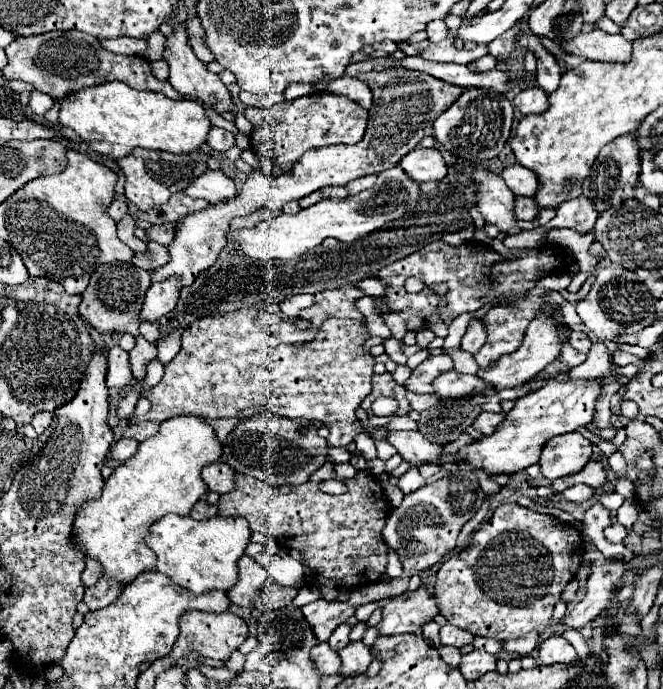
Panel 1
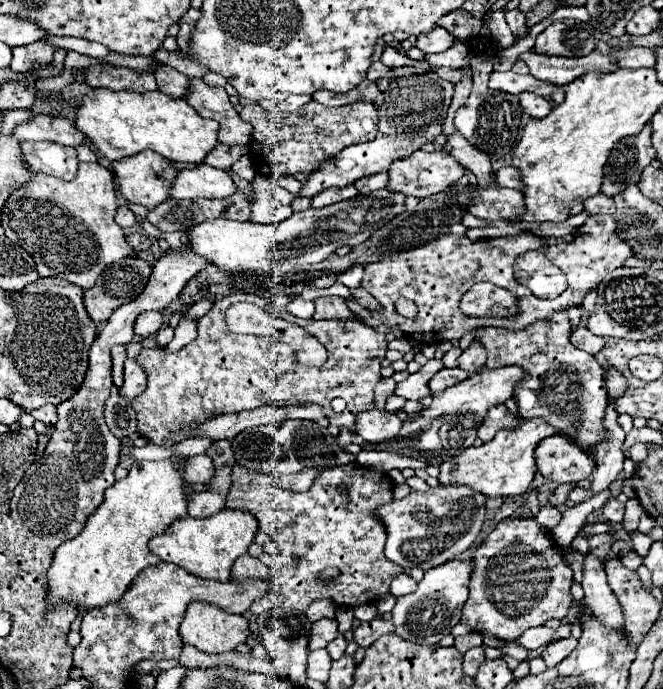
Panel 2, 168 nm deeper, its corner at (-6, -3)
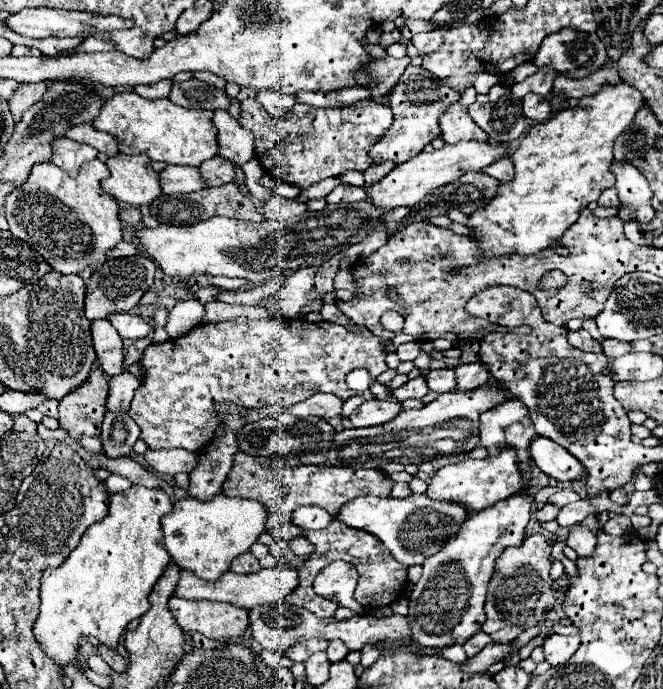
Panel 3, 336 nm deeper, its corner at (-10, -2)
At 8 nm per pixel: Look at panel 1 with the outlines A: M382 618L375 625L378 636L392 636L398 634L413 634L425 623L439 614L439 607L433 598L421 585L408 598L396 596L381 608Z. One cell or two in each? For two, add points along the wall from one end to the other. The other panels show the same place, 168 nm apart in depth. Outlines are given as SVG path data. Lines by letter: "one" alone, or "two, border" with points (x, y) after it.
A: one

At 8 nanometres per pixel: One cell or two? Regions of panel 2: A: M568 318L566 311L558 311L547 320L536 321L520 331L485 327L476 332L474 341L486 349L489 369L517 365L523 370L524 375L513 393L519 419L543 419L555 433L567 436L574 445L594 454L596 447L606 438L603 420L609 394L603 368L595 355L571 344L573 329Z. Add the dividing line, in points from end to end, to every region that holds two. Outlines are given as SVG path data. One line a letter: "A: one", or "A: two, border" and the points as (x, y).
A: one

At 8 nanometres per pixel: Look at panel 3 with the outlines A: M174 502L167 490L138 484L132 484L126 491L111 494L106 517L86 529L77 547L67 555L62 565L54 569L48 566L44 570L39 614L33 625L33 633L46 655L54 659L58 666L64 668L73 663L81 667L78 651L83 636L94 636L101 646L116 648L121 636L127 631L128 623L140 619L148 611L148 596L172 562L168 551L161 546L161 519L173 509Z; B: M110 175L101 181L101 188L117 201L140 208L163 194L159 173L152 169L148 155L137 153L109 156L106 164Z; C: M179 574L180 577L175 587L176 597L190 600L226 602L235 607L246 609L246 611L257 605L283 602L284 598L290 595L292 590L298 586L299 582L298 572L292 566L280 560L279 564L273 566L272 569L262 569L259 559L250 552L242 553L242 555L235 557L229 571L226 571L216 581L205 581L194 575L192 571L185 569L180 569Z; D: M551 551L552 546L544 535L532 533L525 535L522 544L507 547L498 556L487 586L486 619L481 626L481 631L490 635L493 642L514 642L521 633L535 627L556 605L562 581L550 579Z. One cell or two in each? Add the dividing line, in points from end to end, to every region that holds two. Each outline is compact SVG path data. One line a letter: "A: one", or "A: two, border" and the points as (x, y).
A: one
B: one
C: two, border (262, 569), (249, 573), (229, 570)
D: one

